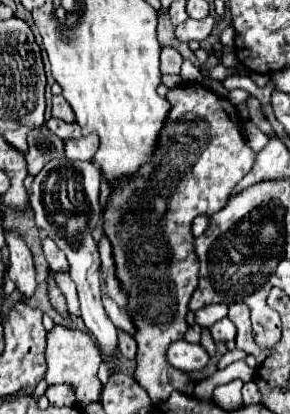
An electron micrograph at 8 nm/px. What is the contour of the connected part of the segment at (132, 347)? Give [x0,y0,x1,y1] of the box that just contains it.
[118,331,136,359]

